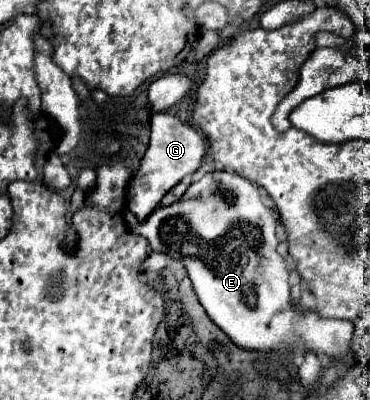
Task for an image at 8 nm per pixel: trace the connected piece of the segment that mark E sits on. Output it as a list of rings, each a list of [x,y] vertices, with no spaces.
[[[208,172],[200,180],[192,182],[184,196],[172,206],[160,206],[144,222],[138,222],[132,212],[124,216],[128,228],[134,234],[144,236],[152,250],[166,252],[174,260],[178,256],[192,280],[194,292],[212,318],[234,344],[246,350],[302,350],[302,352],[324,352],[332,360],[342,360],[352,348],[354,326],[346,320],[320,318],[316,312],[306,312],[302,308],[292,308],[288,290],[288,270],[286,260],[276,252],[276,220],[272,210],[262,202],[256,184],[250,180],[230,174],[230,172]]]

